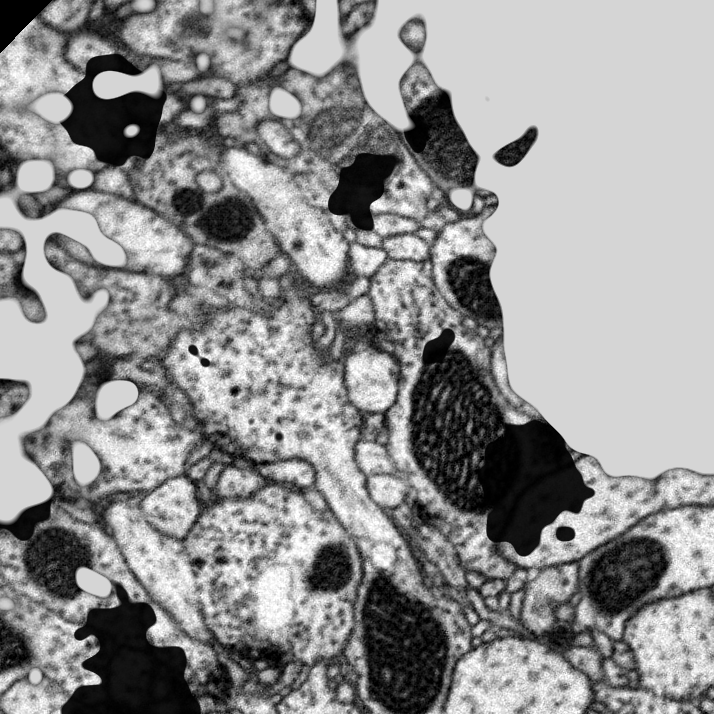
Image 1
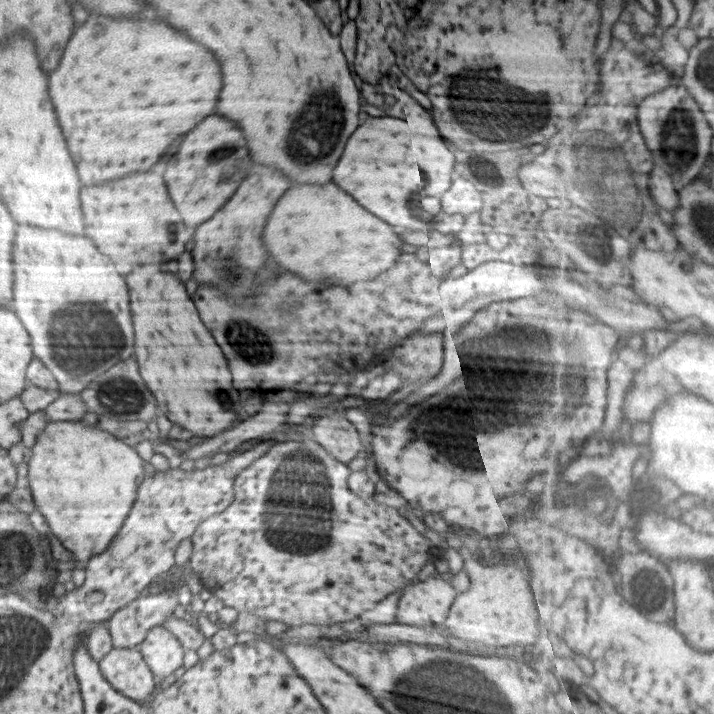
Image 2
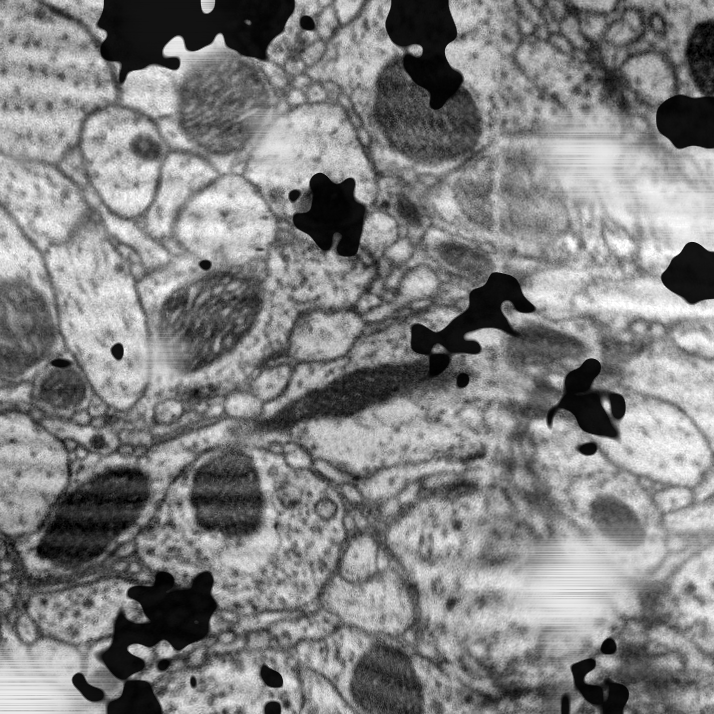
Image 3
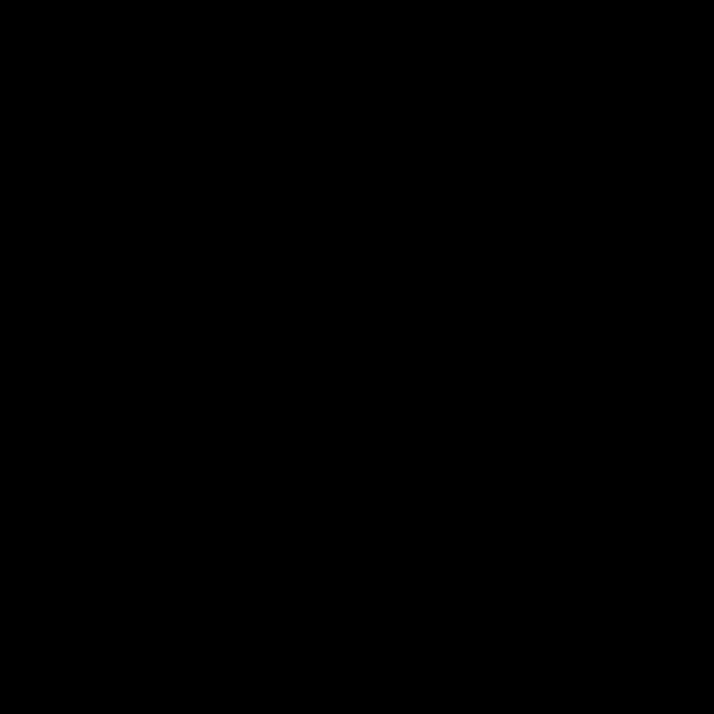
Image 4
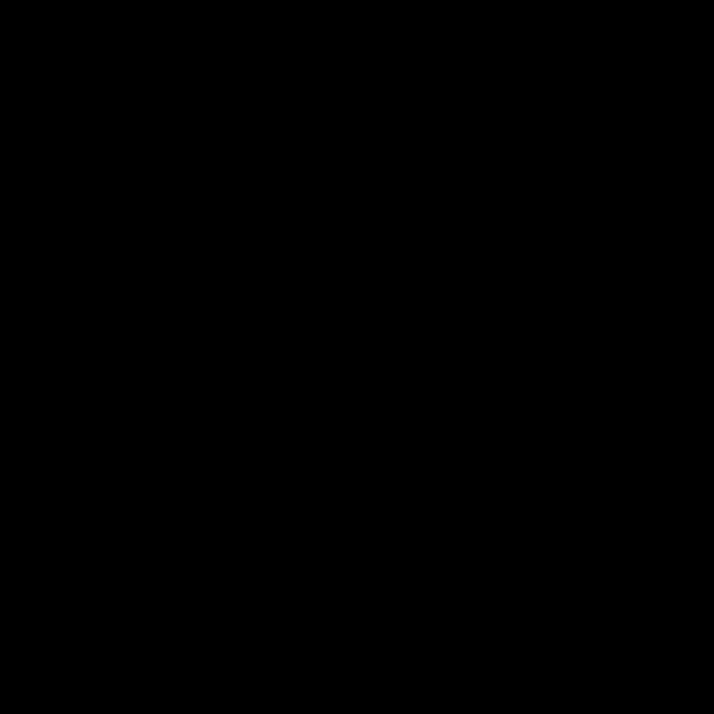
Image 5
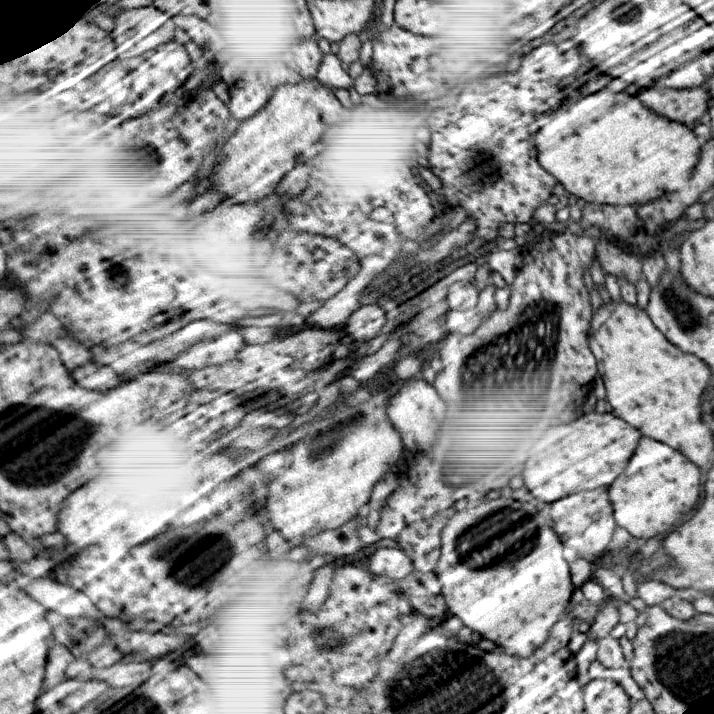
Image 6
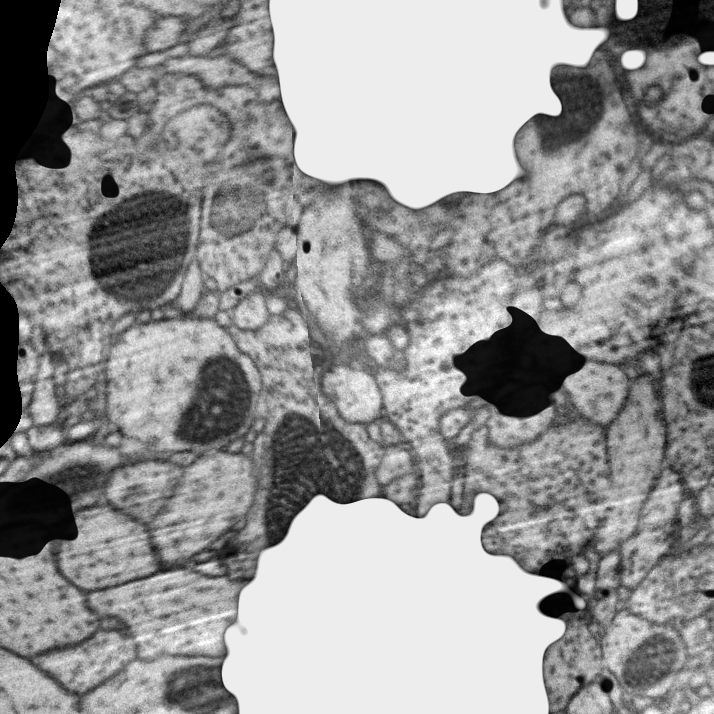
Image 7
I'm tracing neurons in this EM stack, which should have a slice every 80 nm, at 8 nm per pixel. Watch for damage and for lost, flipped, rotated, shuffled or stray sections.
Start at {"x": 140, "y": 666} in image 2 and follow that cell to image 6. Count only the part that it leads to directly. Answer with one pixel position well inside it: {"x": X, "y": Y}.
{"x": 428, "y": 17}

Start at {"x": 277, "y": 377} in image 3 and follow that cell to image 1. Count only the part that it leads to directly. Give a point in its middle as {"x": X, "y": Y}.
{"x": 373, "y": 460}

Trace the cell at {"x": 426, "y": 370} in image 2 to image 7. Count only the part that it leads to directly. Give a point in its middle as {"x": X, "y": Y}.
{"x": 355, "y": 394}

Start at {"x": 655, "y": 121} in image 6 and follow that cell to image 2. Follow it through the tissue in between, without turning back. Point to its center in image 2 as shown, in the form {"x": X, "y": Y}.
{"x": 85, "y": 482}

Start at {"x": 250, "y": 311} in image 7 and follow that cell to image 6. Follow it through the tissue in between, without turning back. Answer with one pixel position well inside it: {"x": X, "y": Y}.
{"x": 388, "y": 562}

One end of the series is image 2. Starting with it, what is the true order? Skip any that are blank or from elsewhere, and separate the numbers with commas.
2, 3, 1, 7, 6

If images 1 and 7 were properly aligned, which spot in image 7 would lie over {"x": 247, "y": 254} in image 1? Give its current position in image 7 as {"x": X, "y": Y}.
{"x": 393, "y": 210}

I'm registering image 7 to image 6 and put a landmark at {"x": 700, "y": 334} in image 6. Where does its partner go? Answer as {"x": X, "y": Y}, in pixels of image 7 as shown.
{"x": 164, "y": 683}

